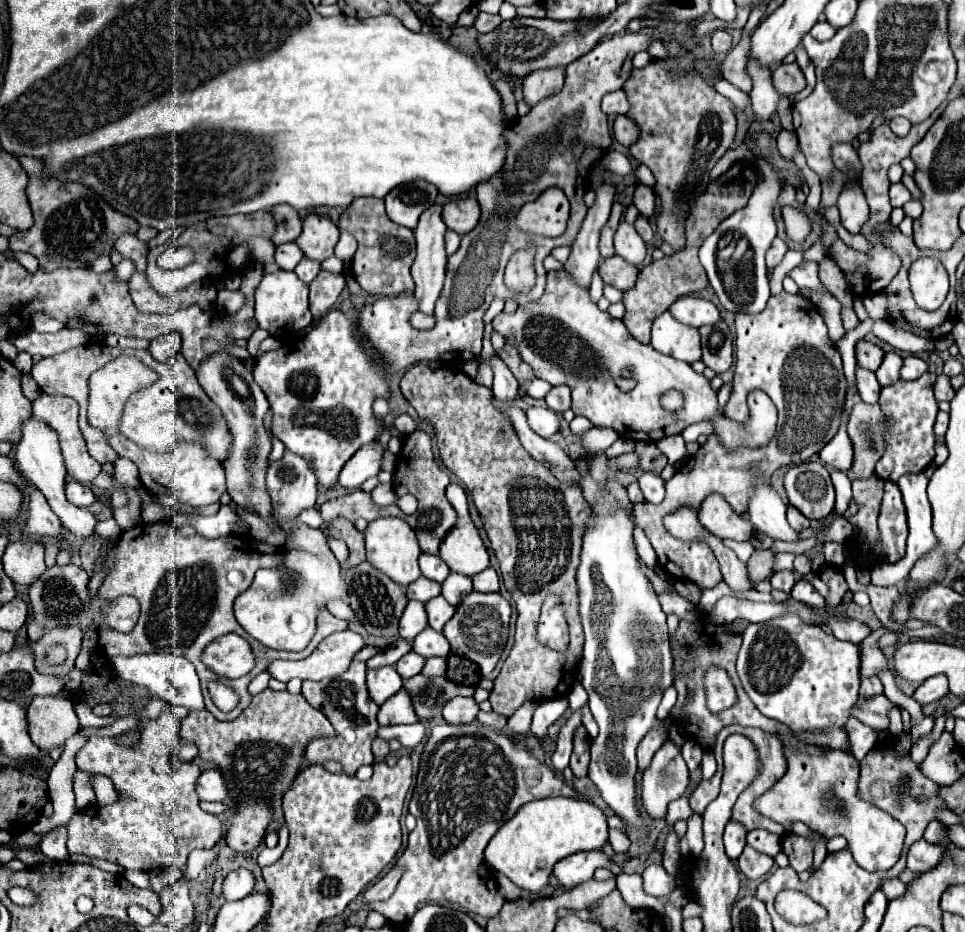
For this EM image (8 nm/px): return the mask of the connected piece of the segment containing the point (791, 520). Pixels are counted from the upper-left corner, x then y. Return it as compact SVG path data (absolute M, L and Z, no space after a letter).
M788 506L788 524L794 528L794 530L804 530L804 528L808 528L810 526L810 520L802 514L802 512L798 512L794 506Z

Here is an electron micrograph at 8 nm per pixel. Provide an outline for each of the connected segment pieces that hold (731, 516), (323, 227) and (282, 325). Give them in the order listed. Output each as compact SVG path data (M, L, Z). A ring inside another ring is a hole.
M710 494L700 512L698 512L700 524L710 530L718 538L732 538L738 542L750 540L754 528L750 522L746 522L742 516L738 516L720 494Z
M308 214L304 218L304 230L296 238L296 244L300 246L304 256L322 262L334 254L338 236L338 226L328 216Z
M272 272L264 274L260 286L256 288L256 320L258 326L270 332L274 338L284 338L294 330L312 324L312 314L308 308L308 286L294 272Z

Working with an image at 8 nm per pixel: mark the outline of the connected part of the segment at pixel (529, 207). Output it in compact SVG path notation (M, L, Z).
M548 188L540 194L538 200L524 204L516 212L514 222L520 232L556 238L566 230L568 212L570 206L566 194L560 188Z

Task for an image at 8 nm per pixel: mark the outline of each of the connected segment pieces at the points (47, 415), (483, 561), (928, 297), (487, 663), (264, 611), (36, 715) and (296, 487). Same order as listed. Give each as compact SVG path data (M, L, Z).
M40 394L38 400L32 402L32 416L48 424L58 434L60 450L62 450L68 474L82 484L90 484L100 474L100 464L94 462L94 458L90 458L86 450L86 442L82 442L82 432L78 430L78 402L74 402L74 398L68 398L68 396Z
M450 484L446 488L446 498L458 512L458 520L440 544L440 556L444 558L444 562L452 572L474 576L484 568L488 568L490 564L488 550L480 538L478 528L470 518L468 498L464 488L458 484Z
M920 258L910 268L910 288L914 302L924 310L938 310L948 294L948 274L936 258Z
M474 590L460 602L460 606L456 606L454 618L450 618L444 626L444 636L452 646L452 654L472 660L474 664L480 666L480 672L486 676L496 668L504 652L508 640L508 622L510 622L510 604L498 592L482 594Z
M288 520L280 524L280 528L286 532L286 542L280 550L284 566L258 570L252 586L236 598L234 614L242 628L264 646L300 652L316 632L320 610L326 608L330 600L346 600L348 586L322 530L296 524L296 520Z
M34 696L26 714L30 738L44 752L66 742L80 730L70 698Z
M290 450L270 464L266 486L270 490L278 522L296 518L302 510L316 504L318 480L314 478L310 464L306 464L304 458L298 458L298 454L290 454Z

